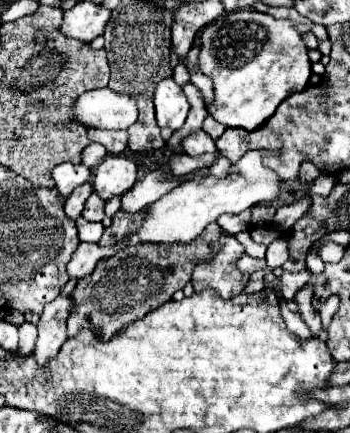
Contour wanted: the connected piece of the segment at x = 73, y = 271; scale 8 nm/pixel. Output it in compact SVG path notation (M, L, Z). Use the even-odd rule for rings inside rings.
M81 243L77 247L77 251L73 253L71 261L67 263L69 279L81 279L81 277L89 275L95 269L99 259L109 257L115 251L117 251L117 247L113 247L113 249L101 249L97 243Z

